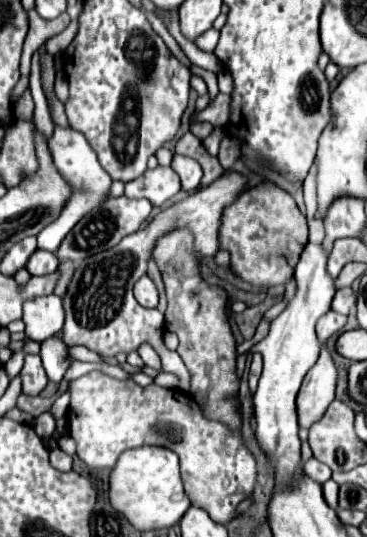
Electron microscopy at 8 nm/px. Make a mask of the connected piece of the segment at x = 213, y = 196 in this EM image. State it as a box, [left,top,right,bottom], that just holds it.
[62,173,244,393]

